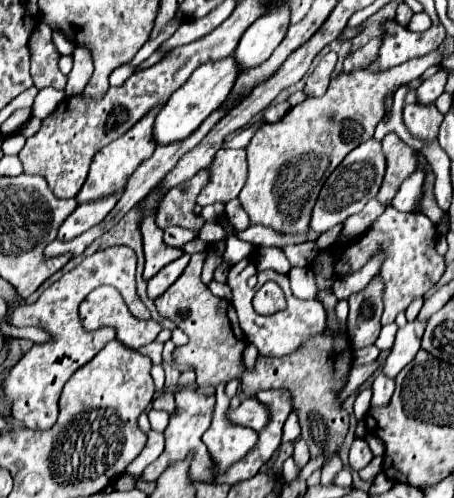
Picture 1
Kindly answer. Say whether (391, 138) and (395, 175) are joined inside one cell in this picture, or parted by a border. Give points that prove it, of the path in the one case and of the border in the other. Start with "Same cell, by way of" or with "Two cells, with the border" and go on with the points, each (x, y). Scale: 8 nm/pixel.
Same cell, by way of (393, 157)

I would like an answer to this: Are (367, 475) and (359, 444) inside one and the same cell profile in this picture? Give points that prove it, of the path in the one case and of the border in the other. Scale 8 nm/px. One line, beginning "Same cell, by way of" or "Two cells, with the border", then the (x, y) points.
Two cells, with the border (359, 472), (364, 467), (366, 467), (366, 465), (368, 465), (368, 463), (370, 463), (370, 461), (372, 461), (372, 459), (375, 456)

